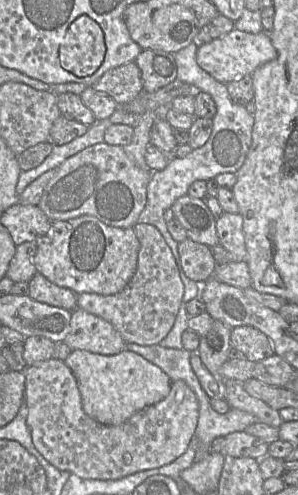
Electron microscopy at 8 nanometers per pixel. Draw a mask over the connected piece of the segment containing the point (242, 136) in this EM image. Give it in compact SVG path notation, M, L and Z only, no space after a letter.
M192 42L187 47L174 53L174 58L177 66L177 78L188 84L193 91L208 93L215 102L216 113L212 120L213 126L210 137L203 146L193 149L185 157L171 157L163 170L153 171L147 186L146 204L137 221L138 223L155 226L171 249L180 279L184 285L182 302L185 303L200 297L201 284L194 282L184 274L178 254L178 242L172 238L167 229L164 213L172 207L178 198L187 194L188 188L193 182L215 179L221 173L236 173L244 163L252 144L254 125L254 116L247 111L245 106L236 104L231 100L226 84L217 81L198 65L196 61L197 49L198 47Z

